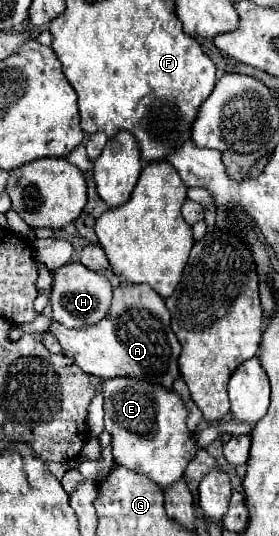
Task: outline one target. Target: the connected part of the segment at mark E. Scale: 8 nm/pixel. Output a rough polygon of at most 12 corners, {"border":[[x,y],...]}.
{"border":[[104,381],[114,461],[160,489],[192,451],[174,391]]}

